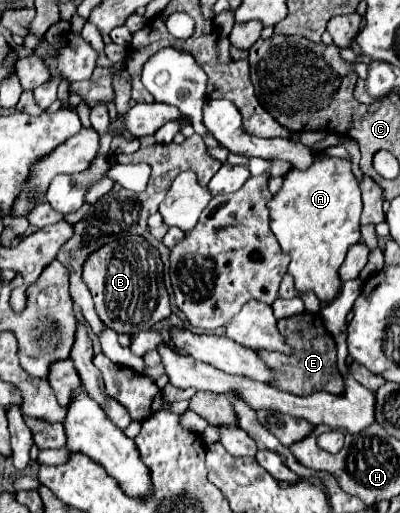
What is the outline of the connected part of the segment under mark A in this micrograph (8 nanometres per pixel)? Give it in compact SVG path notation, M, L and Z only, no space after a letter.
M317 158L309 170L291 168L283 176L283 186L269 202L271 230L281 248L291 256L289 274L295 278L297 292L313 290L321 302L331 302L341 282L337 270L347 250L359 242L361 190L351 172L351 162L341 158Z

